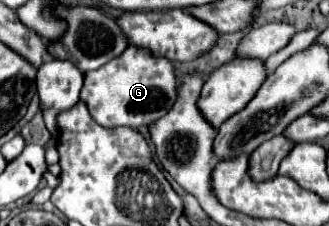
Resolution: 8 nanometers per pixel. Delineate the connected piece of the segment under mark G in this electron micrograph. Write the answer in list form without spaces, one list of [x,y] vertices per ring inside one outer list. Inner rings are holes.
[[[131,45],[105,67],[85,75],[81,101],[87,105],[91,117],[99,125],[137,129],[167,115],[167,111],[173,107],[175,87],[177,77],[173,65],[165,57],[155,57],[149,49]]]

